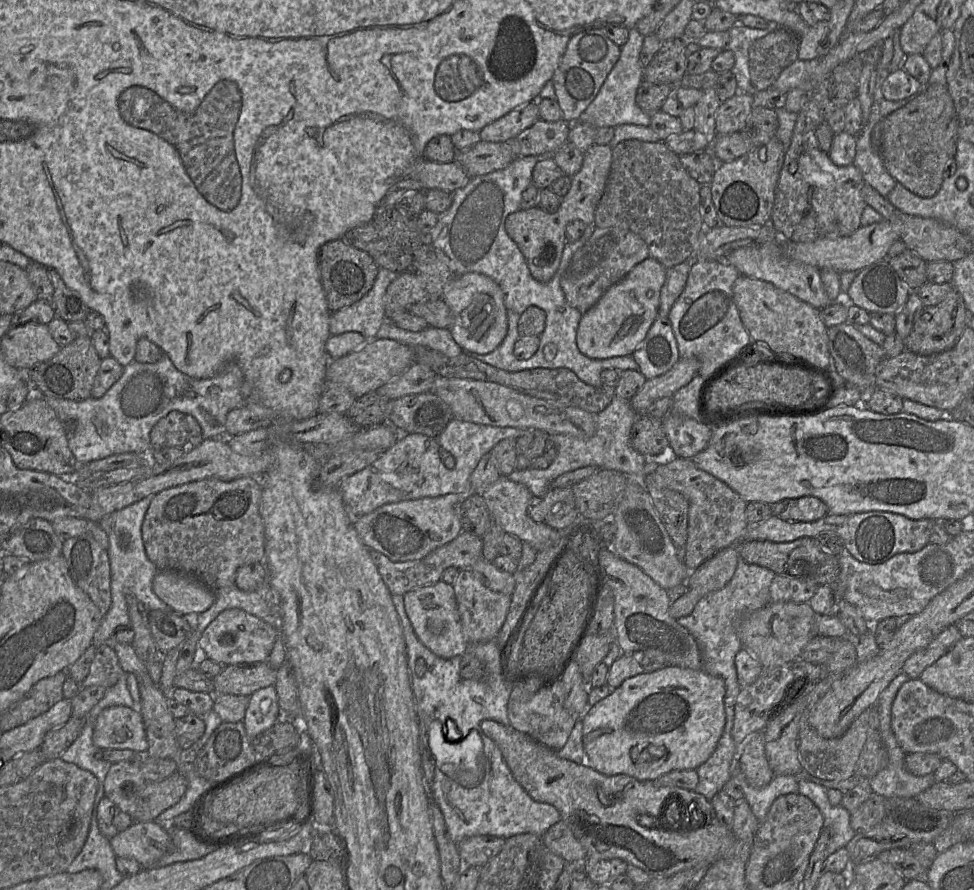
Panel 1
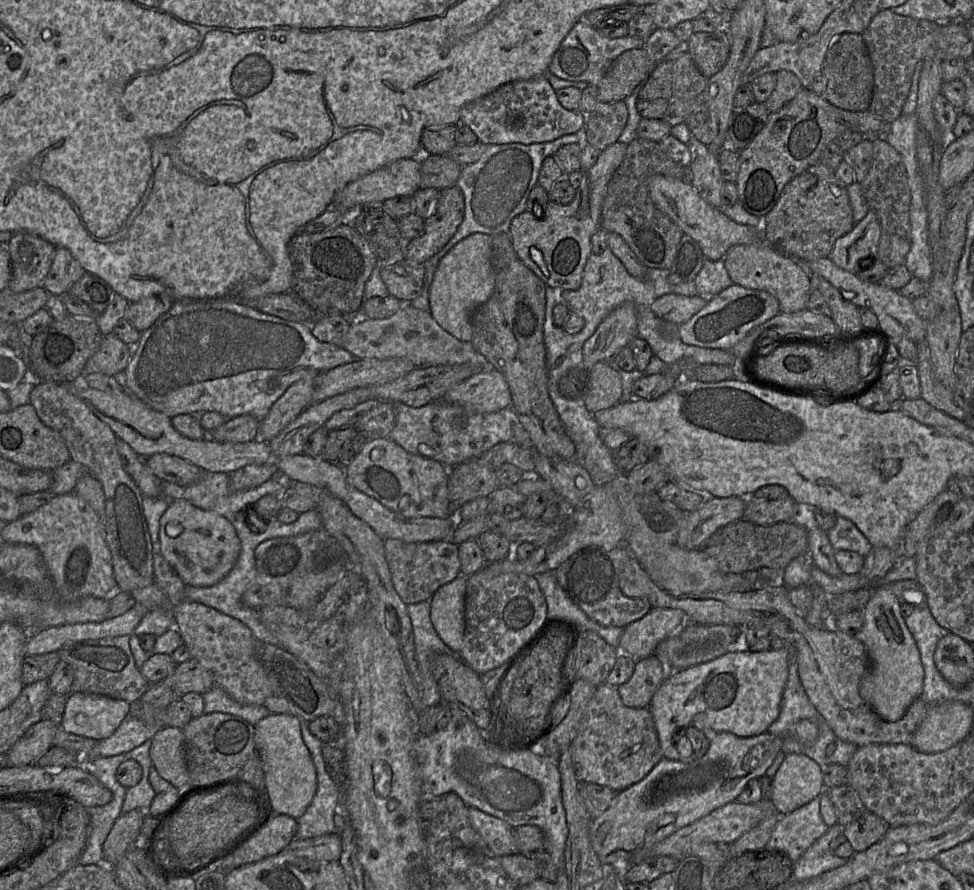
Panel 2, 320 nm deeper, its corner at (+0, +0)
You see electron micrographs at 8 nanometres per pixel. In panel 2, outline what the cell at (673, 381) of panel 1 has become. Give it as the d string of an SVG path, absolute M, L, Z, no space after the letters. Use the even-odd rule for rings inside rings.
M733 284L708 301L706 306L687 322L680 324L678 336L687 345L730 350L753 328L779 313L779 302L771 294Z

